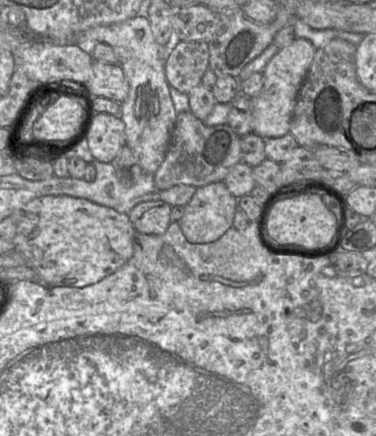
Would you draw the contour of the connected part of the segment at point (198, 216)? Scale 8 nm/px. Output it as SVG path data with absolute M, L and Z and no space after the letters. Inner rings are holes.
M222 182L197 187L177 221L191 243L212 243L233 227L237 198Z

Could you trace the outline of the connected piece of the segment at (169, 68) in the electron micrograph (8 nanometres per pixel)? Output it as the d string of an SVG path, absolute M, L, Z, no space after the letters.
M180 41L163 65L169 87L188 93L203 85L202 78L209 65L209 42Z

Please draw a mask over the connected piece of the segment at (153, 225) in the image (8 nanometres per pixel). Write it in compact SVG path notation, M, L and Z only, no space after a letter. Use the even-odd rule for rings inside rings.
M161 200L135 205L127 214L136 232L148 235L163 234L171 223L172 206Z

